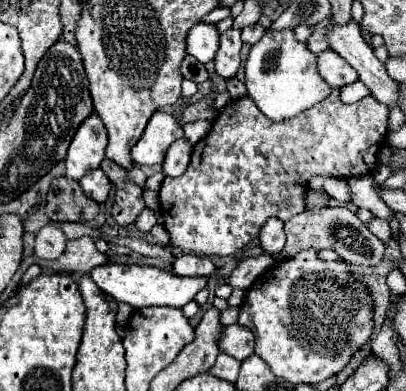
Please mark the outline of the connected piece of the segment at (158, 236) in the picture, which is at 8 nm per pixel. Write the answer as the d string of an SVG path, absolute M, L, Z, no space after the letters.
M157 223L157 225L151 229L151 237L153 237L153 243L155 243L155 245L165 247L165 245L169 243L169 233L167 233L167 229L165 229L161 223Z

